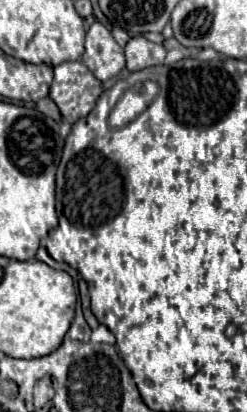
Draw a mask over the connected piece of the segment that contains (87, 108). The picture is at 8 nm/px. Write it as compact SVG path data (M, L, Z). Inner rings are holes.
M79 60L59 64L53 72L55 78L49 88L49 98L57 104L61 122L75 124L91 112L103 92L103 86Z

